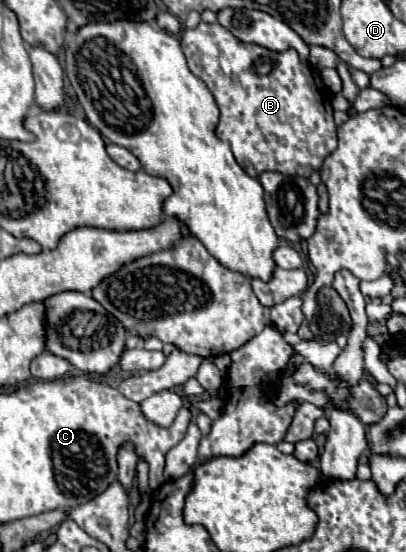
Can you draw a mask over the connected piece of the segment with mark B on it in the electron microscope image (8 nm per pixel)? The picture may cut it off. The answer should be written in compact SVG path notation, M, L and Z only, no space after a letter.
M200 22L196 28L182 30L180 44L190 72L202 78L216 98L216 104L220 108L216 134L222 140L230 142L236 162L248 176L258 178L262 172L274 170L284 176L310 178L312 172L318 172L322 168L322 160L326 160L326 156L338 146L336 124L330 106L332 94L312 72L312 68L306 62L300 62L296 50L290 48L286 52L272 52L258 44L242 42L218 22Z

